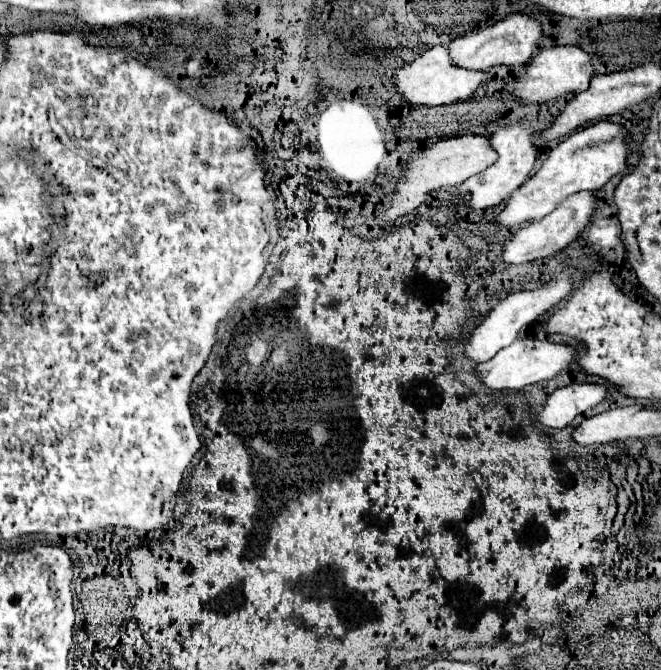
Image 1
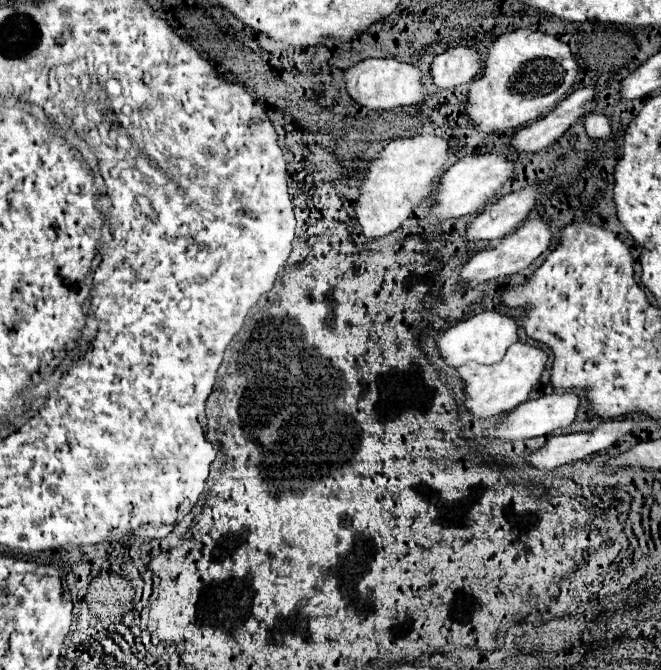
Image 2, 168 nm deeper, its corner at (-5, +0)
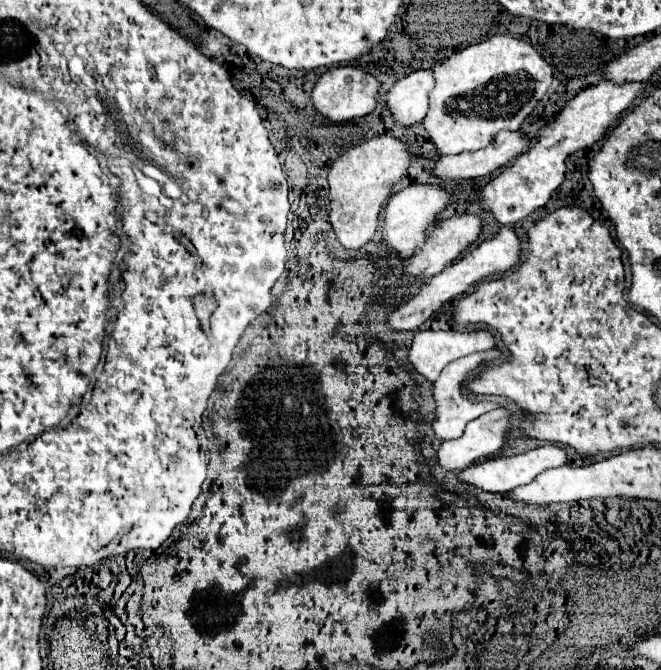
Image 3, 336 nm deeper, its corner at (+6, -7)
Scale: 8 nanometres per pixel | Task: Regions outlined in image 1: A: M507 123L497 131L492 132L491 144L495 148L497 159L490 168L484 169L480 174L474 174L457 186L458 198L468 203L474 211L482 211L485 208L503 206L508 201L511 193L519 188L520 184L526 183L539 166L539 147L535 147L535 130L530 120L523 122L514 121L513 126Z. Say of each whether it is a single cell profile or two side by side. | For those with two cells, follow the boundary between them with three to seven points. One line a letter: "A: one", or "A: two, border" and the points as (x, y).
A: one

